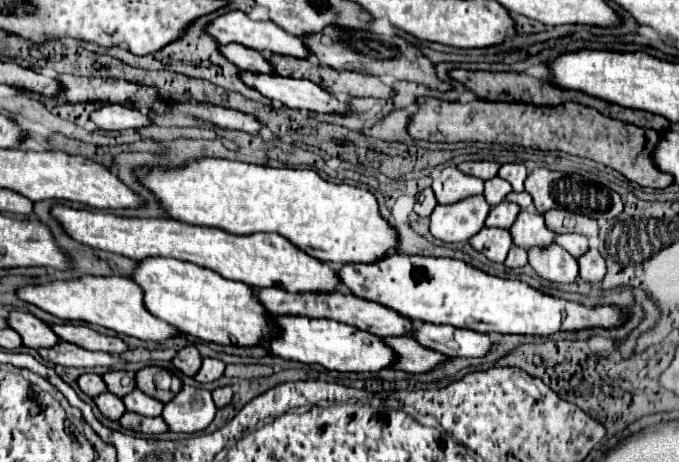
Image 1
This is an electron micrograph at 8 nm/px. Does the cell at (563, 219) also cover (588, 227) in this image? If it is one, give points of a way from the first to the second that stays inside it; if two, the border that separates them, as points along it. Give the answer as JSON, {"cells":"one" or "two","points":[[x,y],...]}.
{"cells":"one","points":[[576,217]]}

